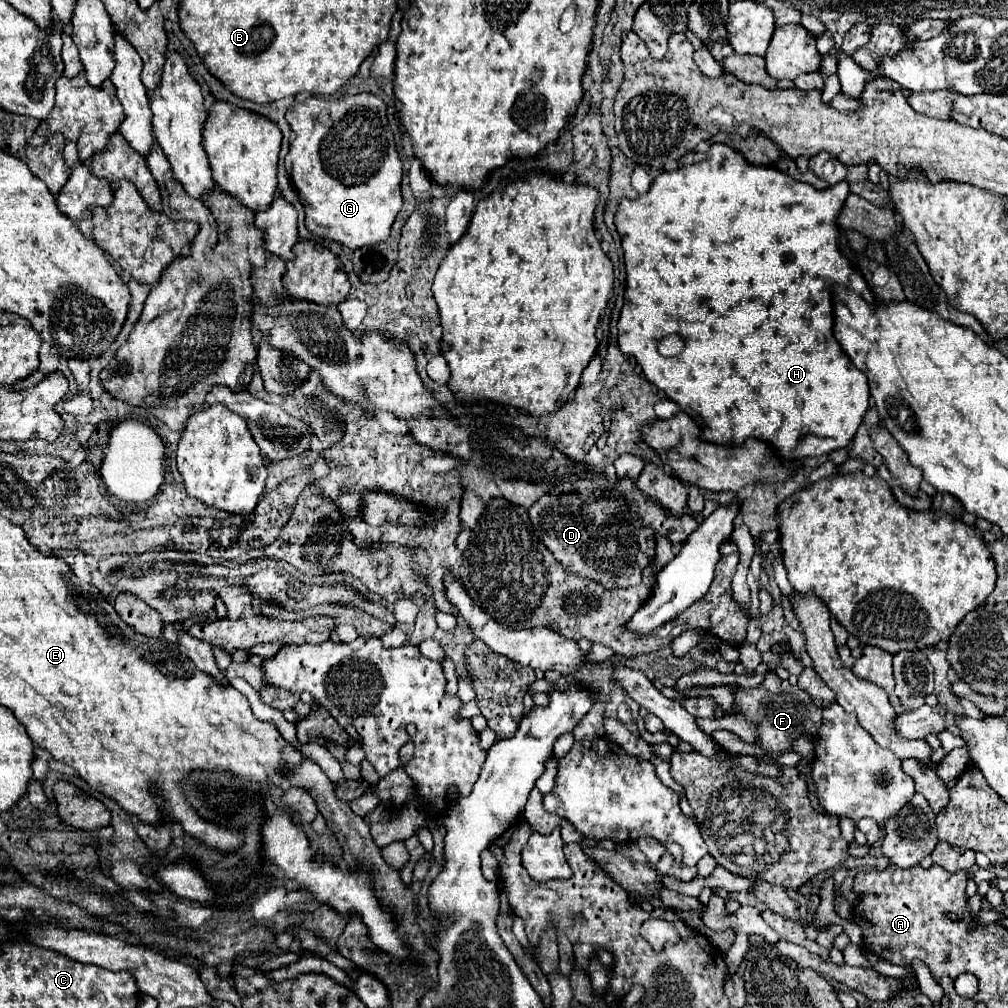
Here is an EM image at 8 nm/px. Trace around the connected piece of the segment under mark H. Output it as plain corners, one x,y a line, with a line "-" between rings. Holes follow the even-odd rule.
714,143
708,153
688,153
678,161
678,167
672,171
660,173
650,191
636,199
622,199
616,213
616,227
622,237
624,261
626,261
626,297
618,321
618,347
624,355
636,357
642,367
642,373
650,383
662,389
674,403
682,407
702,429
702,439
714,443
714,439
738,439
742,445
748,437
758,437
766,441
782,453
782,459
796,461
804,457
820,457
824,453
846,447
862,417
870,405
870,387
866,375
862,371
850,371
852,361
840,347
840,343
832,335
834,323
834,305
832,305
832,287
850,287
860,297
868,301
868,305
876,307
876,297
872,295
864,275
860,273
856,253
851,249
845,236
844,229
837,225
836,219
842,205
848,197
848,183
842,181
832,185
830,189
814,189
808,183
794,181
790,175
774,169
770,165
752,165
746,157
724,143
-
678,333
686,341
684,351
678,357
662,357
658,353
658,341
666,335

